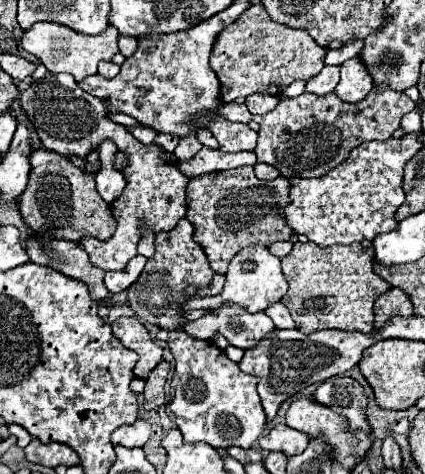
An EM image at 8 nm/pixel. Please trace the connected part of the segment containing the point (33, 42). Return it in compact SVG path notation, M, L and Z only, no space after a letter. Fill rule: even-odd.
M39 22L21 34L21 46L23 46L23 50L37 56L49 72L53 72L53 74L69 72L77 82L81 82L85 76L97 72L97 64L101 60L111 60L119 52L117 36L119 36L119 32L113 26L107 26L101 34L89 36L89 34L77 34L77 32L69 30L69 26Z

